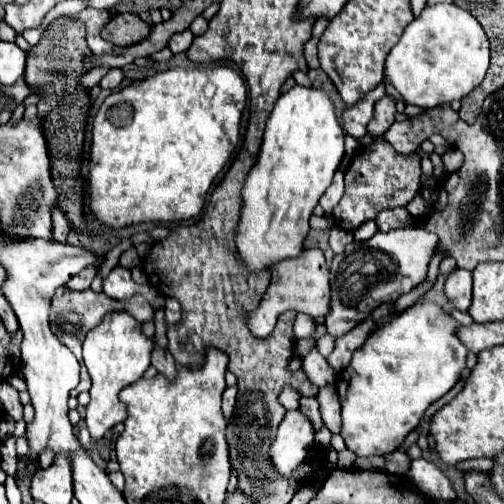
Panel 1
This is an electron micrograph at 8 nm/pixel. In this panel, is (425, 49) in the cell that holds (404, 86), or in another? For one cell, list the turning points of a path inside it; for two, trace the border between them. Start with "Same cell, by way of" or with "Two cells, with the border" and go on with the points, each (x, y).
Same cell, by way of (412, 67)

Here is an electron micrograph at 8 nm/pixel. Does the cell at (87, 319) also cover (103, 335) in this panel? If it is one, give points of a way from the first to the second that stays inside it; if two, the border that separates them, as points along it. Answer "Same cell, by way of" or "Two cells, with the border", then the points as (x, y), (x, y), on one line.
Two cells, with the border (89, 372), (83, 361), (83, 341), (95, 327), (101, 324), (105, 315), (113, 311), (128, 311), (141, 323)

